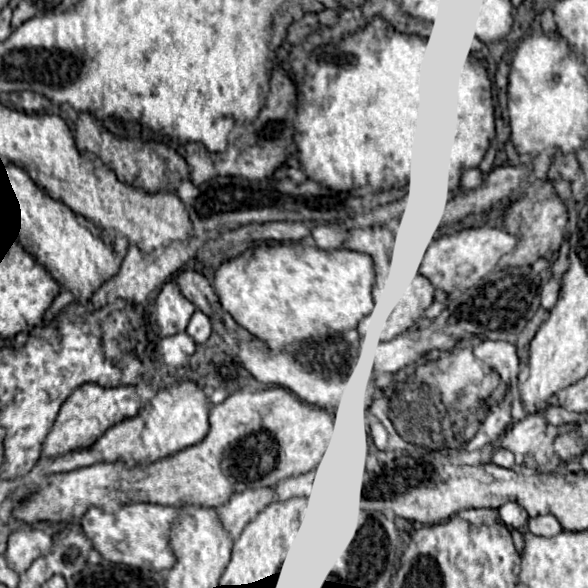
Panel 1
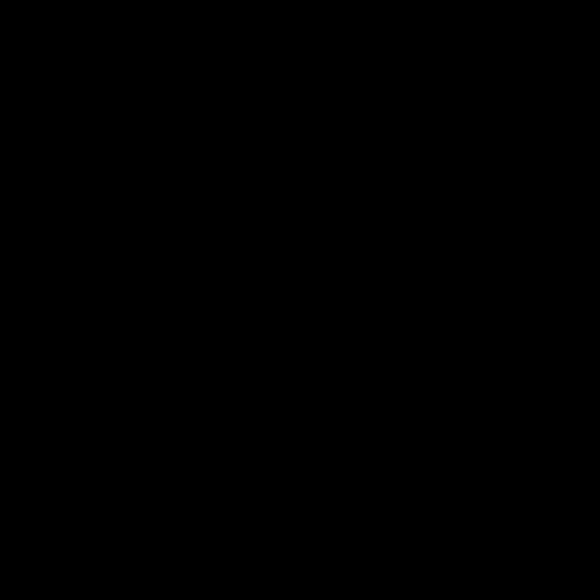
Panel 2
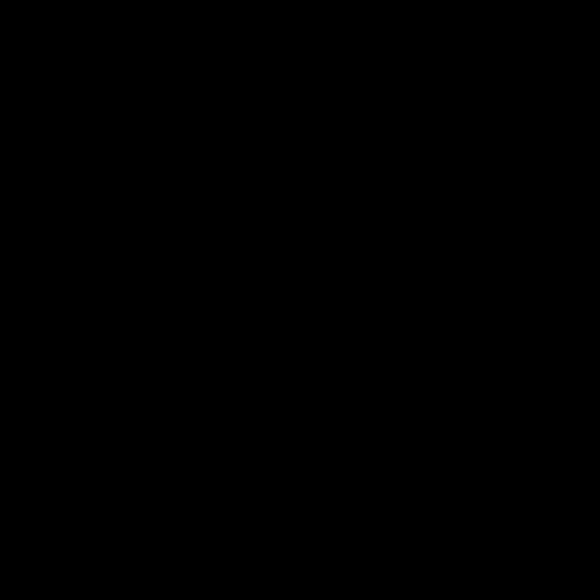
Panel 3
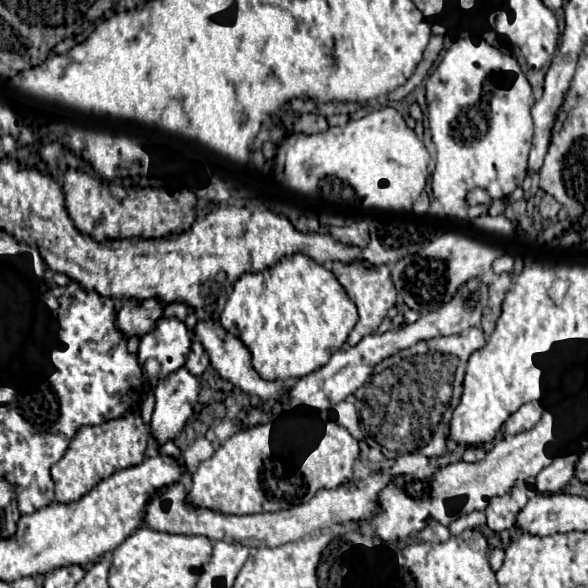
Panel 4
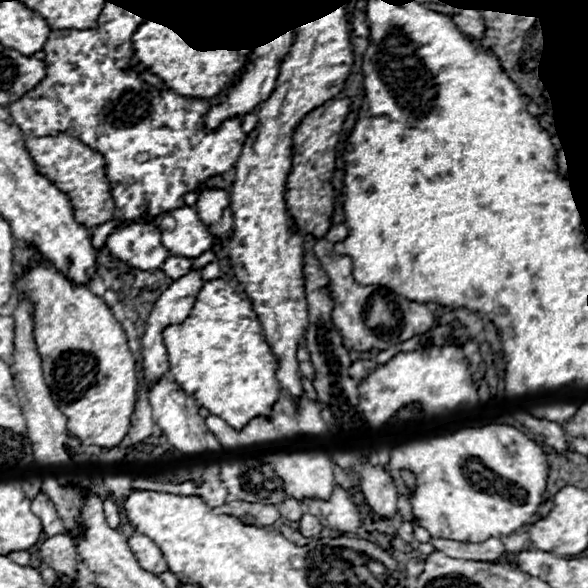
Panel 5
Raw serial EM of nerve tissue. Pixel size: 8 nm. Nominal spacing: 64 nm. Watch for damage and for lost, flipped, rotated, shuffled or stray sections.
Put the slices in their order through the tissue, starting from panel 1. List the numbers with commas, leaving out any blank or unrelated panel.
1, 5, 4

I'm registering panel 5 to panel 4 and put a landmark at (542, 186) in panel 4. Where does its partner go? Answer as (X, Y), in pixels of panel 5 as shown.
(429, 558)

